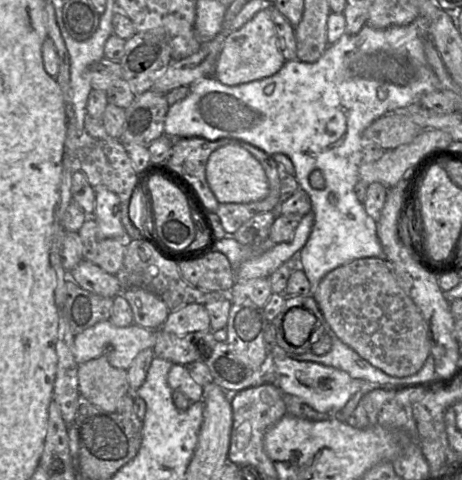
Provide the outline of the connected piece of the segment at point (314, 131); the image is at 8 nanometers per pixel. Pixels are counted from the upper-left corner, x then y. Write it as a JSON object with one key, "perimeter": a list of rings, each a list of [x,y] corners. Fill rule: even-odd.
{"perimeter":[[[418,17],[408,25],[385,29],[366,24],[355,35],[344,33],[313,63],[298,59],[287,61],[272,76],[237,86],[227,86],[214,76],[207,76],[190,85],[190,93],[185,99],[169,106],[164,134],[172,139],[199,137],[215,141],[233,138],[247,142],[271,156],[282,153],[290,158],[299,188],[309,195],[314,214],[309,238],[296,256],[299,267],[309,279],[312,296],[322,278],[333,269],[355,259],[385,258],[377,236],[376,221],[366,212],[354,191],[362,163],[363,132],[376,119],[419,103],[424,94],[441,90],[440,82],[425,55],[429,25],[430,21],[425,17]],[[314,170],[322,172],[325,180],[322,189],[310,184],[309,177]]]}

